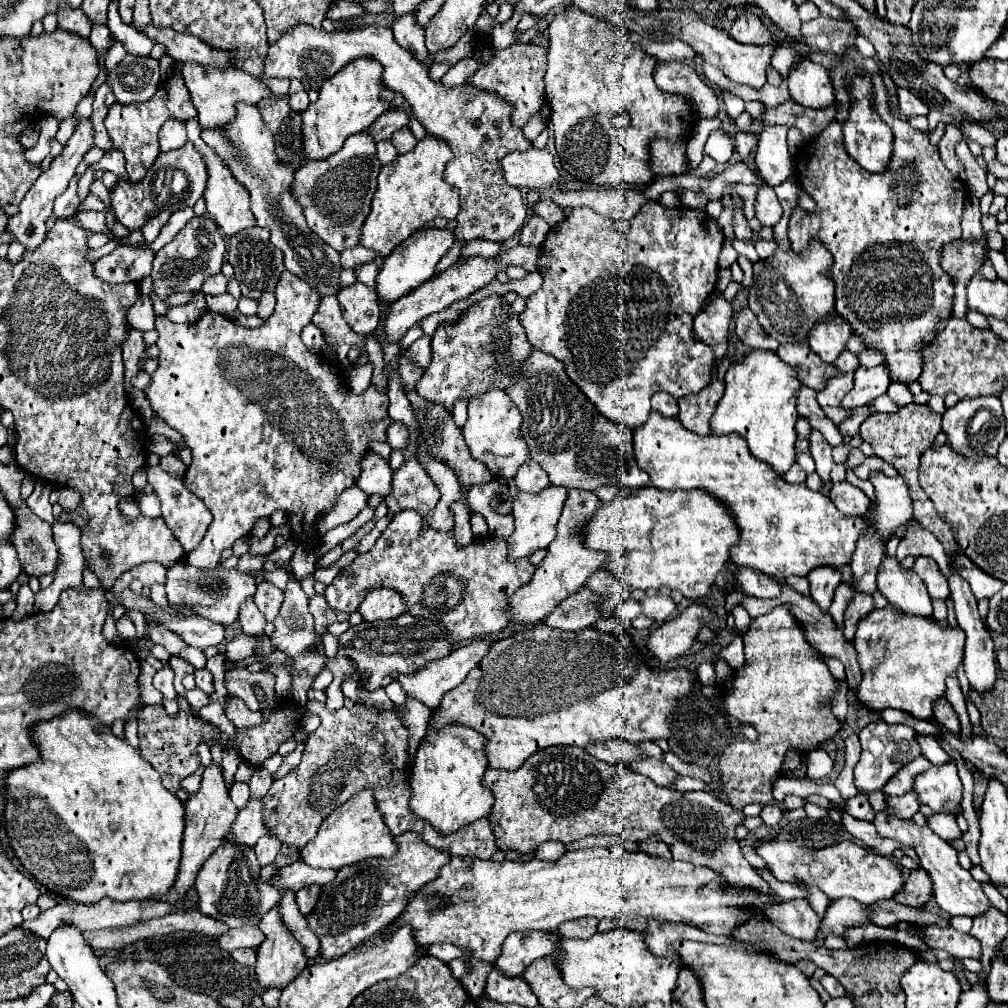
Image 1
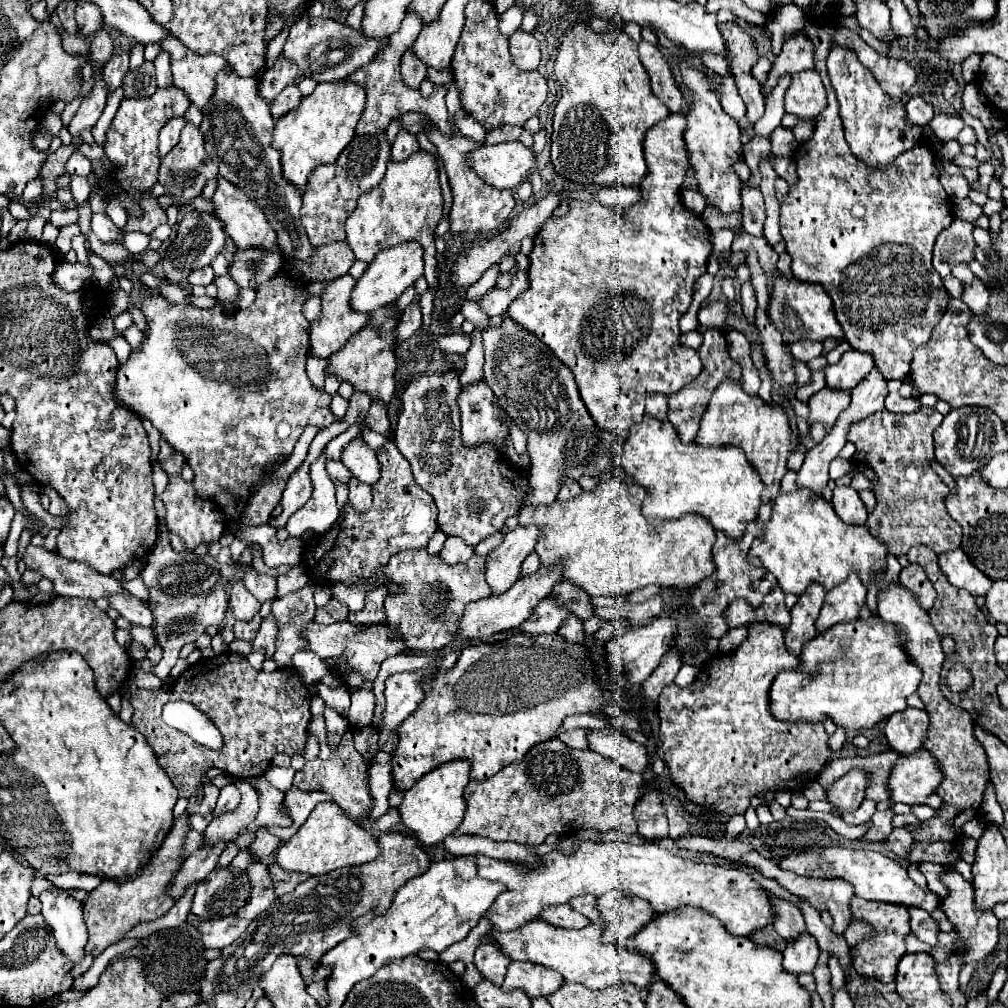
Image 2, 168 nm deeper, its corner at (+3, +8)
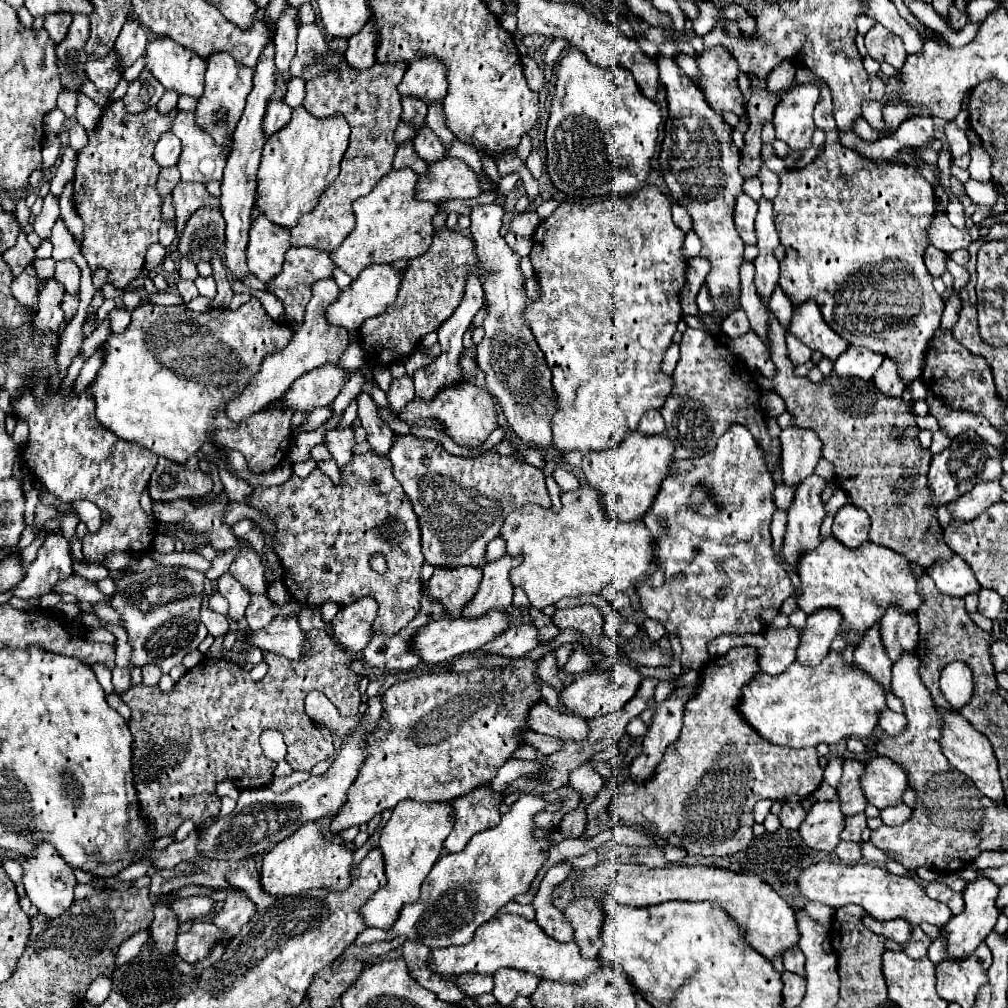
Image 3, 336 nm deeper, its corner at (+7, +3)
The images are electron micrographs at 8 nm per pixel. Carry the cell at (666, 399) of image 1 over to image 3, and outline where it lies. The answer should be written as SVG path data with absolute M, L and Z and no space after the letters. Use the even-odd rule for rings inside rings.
M649 409L641 421L639 421L639 431L641 433L647 433L647 435L657 435L657 433L663 433L665 431L665 423L663 423L663 417L659 413L659 409Z

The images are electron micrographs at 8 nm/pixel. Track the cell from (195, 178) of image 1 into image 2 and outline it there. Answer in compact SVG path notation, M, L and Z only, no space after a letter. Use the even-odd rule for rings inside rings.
M191 122L185 124L183 134L179 144L161 158L161 168L159 168L159 182L165 186L165 192L169 196L173 196L179 202L189 202L191 198L199 196L205 182L211 178L217 178L217 164L213 164L213 160L207 156L205 152L205 140L203 134L197 130L197 126L193 126Z

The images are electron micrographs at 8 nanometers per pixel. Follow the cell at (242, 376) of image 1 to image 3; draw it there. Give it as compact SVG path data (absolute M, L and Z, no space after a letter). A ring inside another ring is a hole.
M251 299L237 311L209 309L205 313L195 313L183 305L139 305L131 313L131 323L125 333L111 333L103 343L107 353L97 377L91 383L97 419L103 427L111 429L119 437L137 441L175 463L187 463L189 457L199 453L203 443L215 443L219 447L243 453L251 473L265 473L281 463L281 459L289 453L293 409L287 409L287 405L281 401L283 397L279 397L241 423L233 423L225 409L233 397L241 395L249 387L249 381L255 373L259 373L263 359L271 353L283 351L293 333L295 331L291 325L271 319L259 299Z

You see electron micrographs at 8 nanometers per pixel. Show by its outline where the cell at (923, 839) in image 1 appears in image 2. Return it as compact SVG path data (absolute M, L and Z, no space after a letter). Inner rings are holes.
M945 870L941 874L943 882L947 884L949 888L949 896L943 898L941 902L941 908L945 912L945 916L949 918L949 922L953 924L953 930L959 934L959 938L955 940L953 944L953 952L957 954L957 958L963 962L963 964L969 964L969 962L979 962L983 960L987 954L991 954L997 946L997 940L999 940L999 920L995 918L995 914L991 910L987 912L979 912L975 908L975 902L973 902L973 884L963 880L961 874L957 874L955 870Z

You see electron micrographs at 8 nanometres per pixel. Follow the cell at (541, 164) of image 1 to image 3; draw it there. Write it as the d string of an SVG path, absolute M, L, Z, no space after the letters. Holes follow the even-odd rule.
M445 157L429 165L429 173L419 177L417 199L447 201L447 199L473 199L483 193L479 175L463 161Z

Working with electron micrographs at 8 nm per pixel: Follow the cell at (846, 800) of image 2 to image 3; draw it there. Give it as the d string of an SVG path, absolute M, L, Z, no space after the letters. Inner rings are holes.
M839 797L831 801L817 801L801 823L799 833L811 849L833 851L841 839L841 831L845 829L845 819Z

